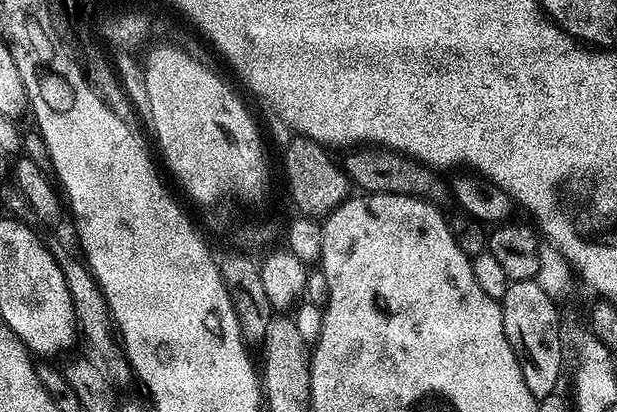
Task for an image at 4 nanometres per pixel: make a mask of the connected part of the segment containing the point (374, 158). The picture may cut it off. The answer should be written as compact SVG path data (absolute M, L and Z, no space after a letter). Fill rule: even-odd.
M358 148L347 154L350 155L347 156L346 162L344 161L346 177L359 191L412 196L439 208L451 205L452 190L448 182L438 175L441 173L437 169L427 166L424 162L418 162L407 154L399 154L397 150L385 148Z

